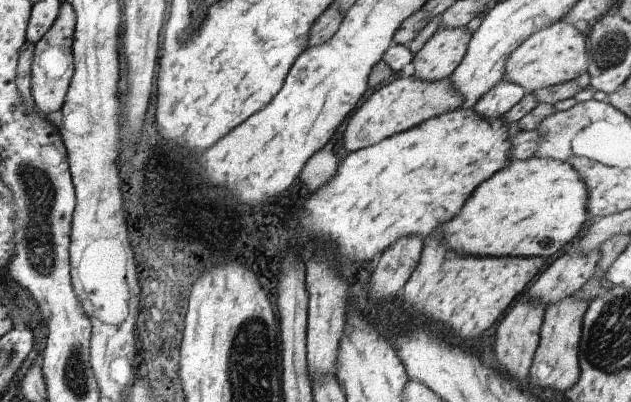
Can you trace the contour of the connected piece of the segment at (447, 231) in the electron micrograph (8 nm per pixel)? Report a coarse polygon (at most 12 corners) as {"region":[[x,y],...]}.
{"region":[[557,159],[511,161],[436,229],[449,251],[539,257],[592,220]]}

